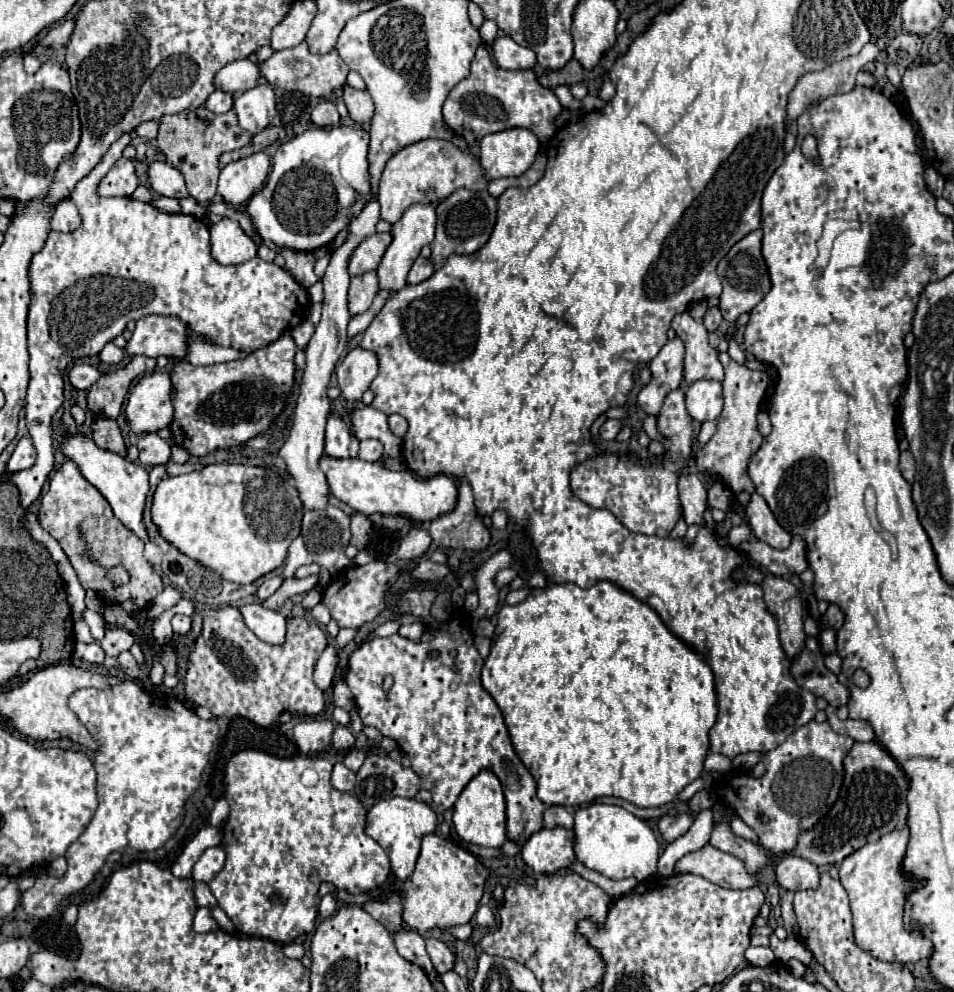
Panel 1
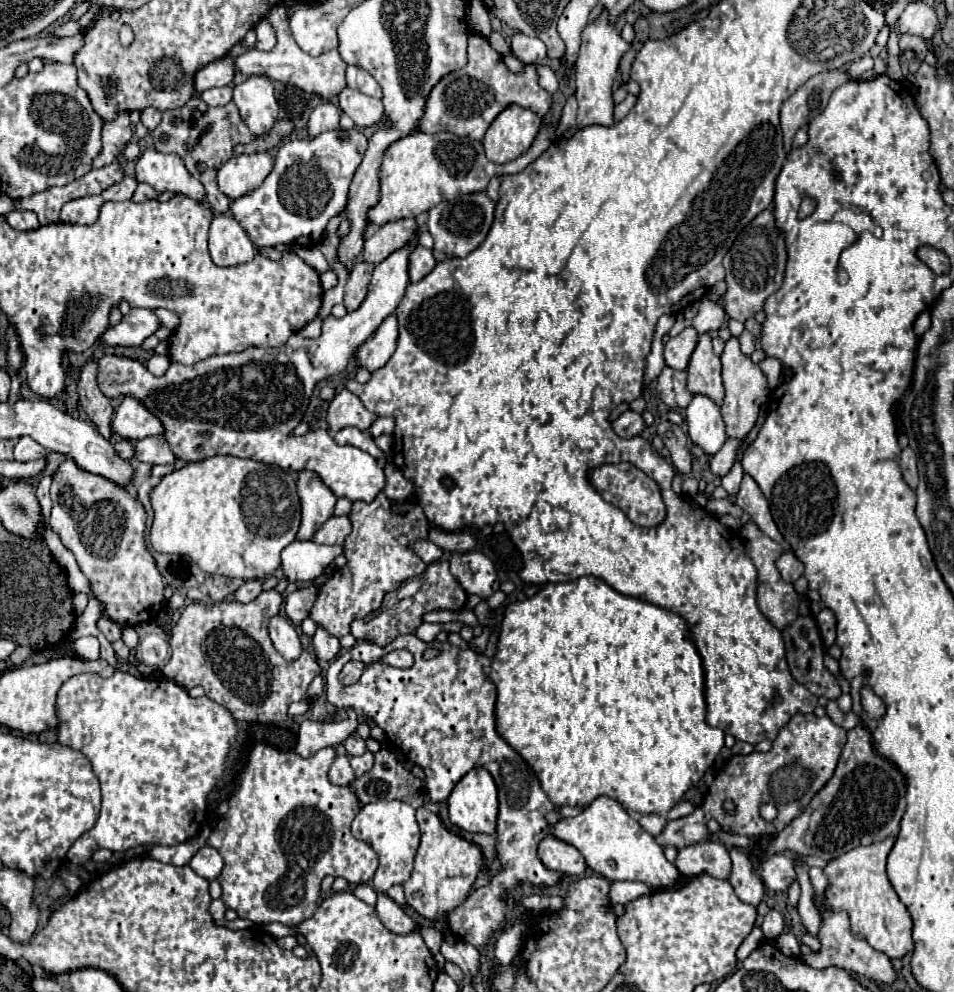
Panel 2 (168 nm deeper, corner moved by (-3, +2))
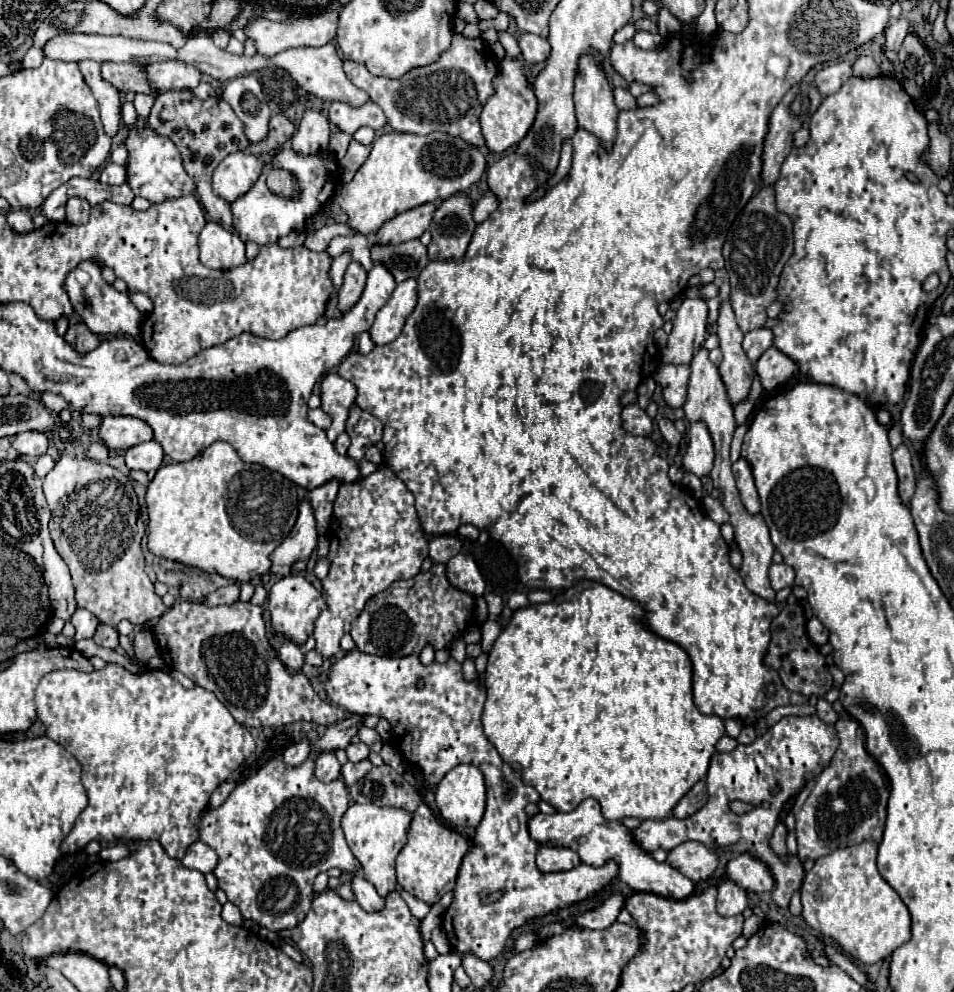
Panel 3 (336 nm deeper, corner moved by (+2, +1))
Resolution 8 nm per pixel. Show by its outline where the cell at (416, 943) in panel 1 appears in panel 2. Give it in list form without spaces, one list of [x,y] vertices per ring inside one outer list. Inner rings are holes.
[[[383,892],[377,894],[377,904],[375,904],[375,912],[379,916],[379,920],[395,934],[409,934],[415,932],[417,926],[415,922],[405,914],[405,910],[401,906],[397,906],[389,896],[385,896]]]

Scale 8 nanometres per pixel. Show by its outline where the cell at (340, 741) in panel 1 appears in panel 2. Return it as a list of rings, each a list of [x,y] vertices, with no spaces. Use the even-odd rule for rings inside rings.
[[[351,734],[351,736],[343,742],[343,746],[345,746],[345,750],[347,750],[349,756],[361,756],[361,754],[367,750],[365,740],[363,740],[359,734]]]

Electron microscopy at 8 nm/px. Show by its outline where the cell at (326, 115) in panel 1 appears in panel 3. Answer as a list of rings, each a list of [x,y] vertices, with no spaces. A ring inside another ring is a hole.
[[[306,111],[294,137],[292,149],[302,155],[326,153],[328,151],[328,137],[330,137],[330,123],[328,117],[320,111]]]

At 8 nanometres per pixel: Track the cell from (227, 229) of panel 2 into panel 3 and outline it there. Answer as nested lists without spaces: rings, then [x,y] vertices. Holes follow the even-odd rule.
[[[208,221],[200,233],[200,261],[210,269],[234,269],[246,263],[240,237],[216,221]]]

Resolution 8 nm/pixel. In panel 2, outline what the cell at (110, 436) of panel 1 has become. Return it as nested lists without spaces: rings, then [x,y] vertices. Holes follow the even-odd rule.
[[[89,360],[79,368],[79,382],[77,382],[77,394],[79,394],[79,406],[85,410],[87,418],[97,426],[99,434],[103,438],[111,438],[111,416],[113,406],[107,396],[97,386],[97,362]]]

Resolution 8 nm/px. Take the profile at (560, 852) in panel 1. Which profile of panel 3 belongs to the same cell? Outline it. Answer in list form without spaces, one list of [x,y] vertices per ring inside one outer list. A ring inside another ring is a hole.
[[[540,845],[536,855],[536,865],[540,871],[568,871],[580,865],[580,857],[576,851],[568,847],[552,847],[552,845]]]

